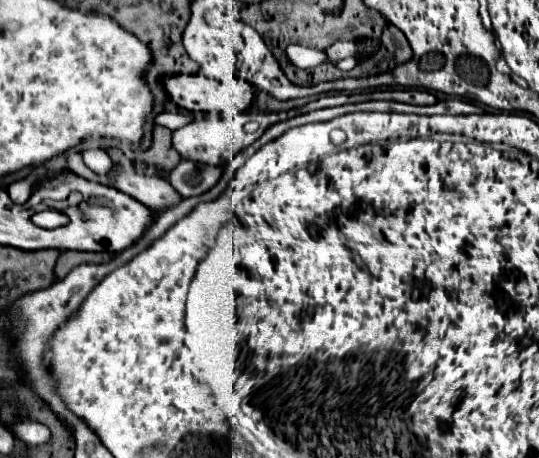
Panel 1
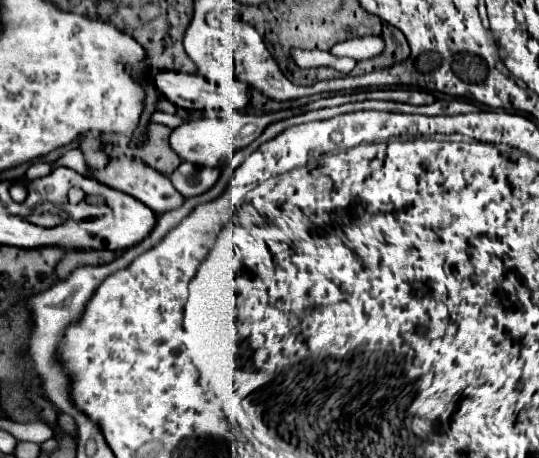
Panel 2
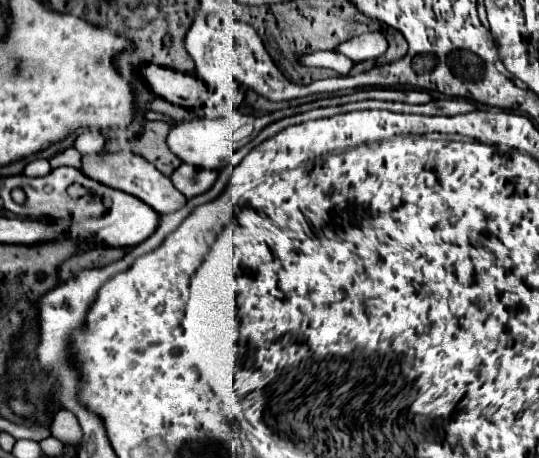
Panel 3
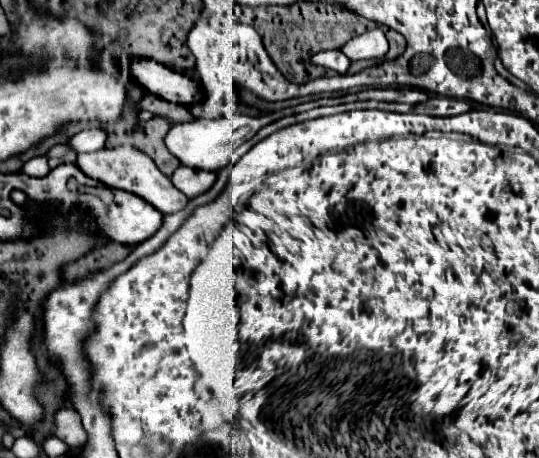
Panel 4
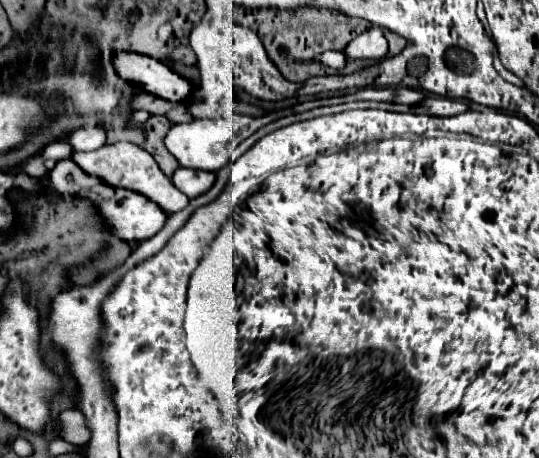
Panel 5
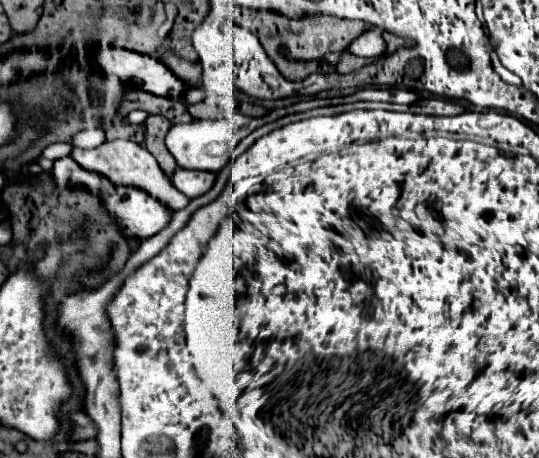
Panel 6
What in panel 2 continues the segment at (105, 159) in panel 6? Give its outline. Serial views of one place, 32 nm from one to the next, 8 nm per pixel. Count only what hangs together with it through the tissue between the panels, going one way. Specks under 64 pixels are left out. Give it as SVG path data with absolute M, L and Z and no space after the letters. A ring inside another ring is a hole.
M116 158L116 160L110 160L110 164L104 170L92 170L92 174L102 184L138 198L148 208L152 208L156 214L174 210L174 208L178 208L184 202L184 196L180 196L180 192L176 192L176 188L172 188L172 182L166 176L158 174L154 168L150 168L144 162L134 160L134 158Z

